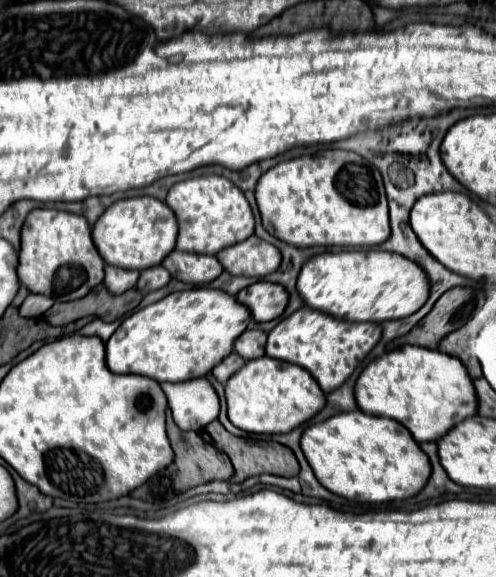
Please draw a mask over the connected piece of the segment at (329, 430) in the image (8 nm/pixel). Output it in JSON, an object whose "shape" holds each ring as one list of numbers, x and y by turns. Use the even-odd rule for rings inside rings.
{"shape":[[362,410,342,412,338,416,332,416,320,424,306,428,306,432,302,436,302,450,316,474,318,482,322,482,322,486,326,490,330,490,342,498,358,500,364,504,412,498,426,486,430,472,432,472,428,456,420,450,418,442,412,438,408,428,404,428,400,422,396,422,392,418,364,414]]}

